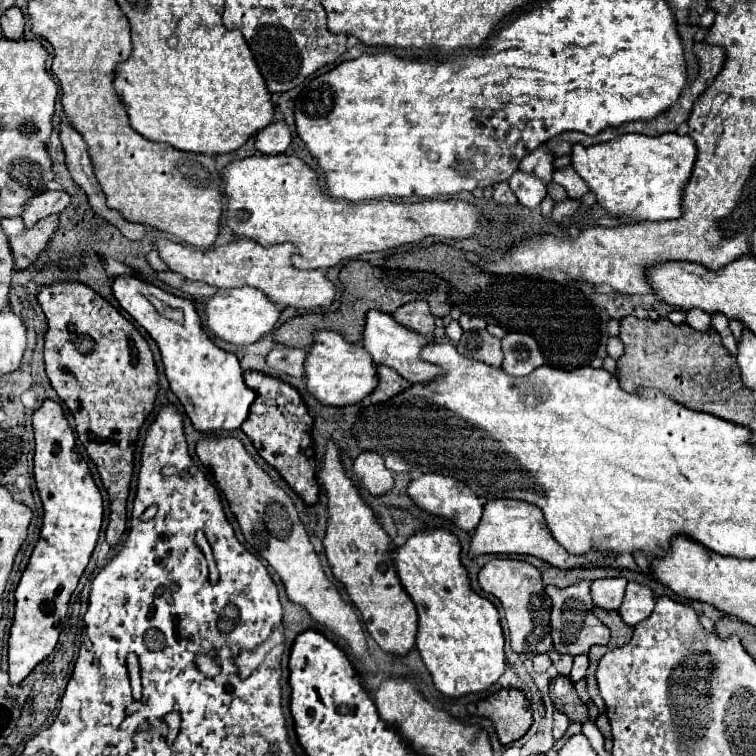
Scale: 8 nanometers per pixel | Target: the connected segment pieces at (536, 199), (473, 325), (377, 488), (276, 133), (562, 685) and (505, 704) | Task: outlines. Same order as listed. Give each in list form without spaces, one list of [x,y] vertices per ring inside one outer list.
[[[516,170],[512,174],[510,188],[516,194],[516,198],[520,200],[520,204],[524,204],[530,210],[538,208],[546,196],[546,184],[540,178],[536,178],[532,174],[524,174],[520,170]]]
[[[462,316],[460,320],[460,326],[462,330],[484,330],[486,328],[486,320],[482,320],[480,316]]]
[[[362,452],[354,460],[354,474],[374,496],[382,496],[394,486],[394,474],[384,466],[384,456],[378,452]]]
[[[272,122],[256,134],[256,150],[262,154],[282,154],[292,142],[292,132],[286,122]]]
[[[558,676],[550,682],[550,698],[552,698],[556,710],[566,714],[570,718],[570,722],[584,724],[588,720],[588,710],[586,710],[584,702],[578,698],[574,684],[572,684],[572,680],[568,680],[568,676]]]
[[[502,688],[480,702],[484,702],[484,716],[494,722],[496,734],[504,746],[528,732],[532,724],[532,710],[522,690]]]

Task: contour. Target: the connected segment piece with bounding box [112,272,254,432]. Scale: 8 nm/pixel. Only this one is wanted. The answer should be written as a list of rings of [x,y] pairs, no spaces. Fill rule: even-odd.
[[[132,272],[114,278],[112,294],[120,302],[120,306],[154,338],[160,348],[164,374],[170,382],[170,390],[182,402],[188,418],[192,420],[194,428],[200,432],[214,432],[214,430],[236,430],[248,416],[250,404],[254,402],[254,392],[244,384],[242,368],[238,358],[232,352],[218,348],[210,336],[202,328],[202,320],[192,304],[192,300],[174,296],[164,292],[158,286],[152,286]],[[152,294],[168,308],[178,308],[182,312],[182,322],[172,322],[168,316],[160,314],[152,302],[146,298]]]

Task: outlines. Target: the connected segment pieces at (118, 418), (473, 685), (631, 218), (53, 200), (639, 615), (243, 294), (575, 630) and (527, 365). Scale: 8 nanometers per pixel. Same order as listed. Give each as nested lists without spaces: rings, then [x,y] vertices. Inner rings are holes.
[[[80,282],[42,286],[38,304],[46,316],[46,376],[74,416],[76,432],[96,464],[110,498],[106,540],[118,542],[126,530],[126,500],[132,478],[134,442],[148,412],[154,408],[158,374],[148,342],[100,294]]]
[[[434,528],[434,530],[414,532],[402,548],[398,546],[392,552],[392,560],[396,564],[402,586],[406,588],[406,592],[410,594],[418,610],[416,648],[420,650],[420,656],[432,674],[434,686],[444,696],[454,696],[454,698],[470,692],[488,690],[492,684],[496,684],[496,680],[502,676],[506,668],[504,634],[502,634],[498,610],[490,600],[472,592],[468,572],[460,562],[460,550],[462,550],[460,540],[450,530]]]
[[[624,134],[604,144],[582,146],[576,144],[572,148],[572,166],[574,170],[588,182],[590,190],[596,194],[598,204],[612,216],[624,222],[658,222],[672,220],[682,216],[682,194],[684,186],[690,180],[694,162],[696,162],[696,142],[690,136],[678,134],[662,134],[662,136],[644,136],[644,134]]]
[[[50,190],[42,192],[24,204],[24,210],[22,210],[24,226],[32,228],[40,218],[46,218],[50,214],[58,214],[68,204],[70,204],[70,196],[66,192],[50,192]]]
[[[628,582],[624,602],[618,608],[622,620],[630,626],[636,626],[644,618],[648,618],[654,610],[654,594],[648,586],[638,582]]]
[[[242,286],[242,288],[234,288],[234,290],[218,290],[218,294],[206,302],[206,326],[208,326],[208,330],[214,336],[218,336],[226,342],[238,344],[238,346],[254,344],[264,334],[272,332],[280,314],[282,314],[282,308],[278,304],[270,302],[264,292],[260,292],[252,286]]]
[[[584,580],[580,584],[568,586],[568,588],[556,588],[556,586],[546,586],[546,594],[552,600],[552,638],[554,638],[554,648],[560,654],[586,654],[594,644],[608,644],[610,640],[610,630],[604,626],[594,614],[594,602],[590,596],[590,582]]]
[[[510,332],[506,338],[502,338],[502,352],[502,370],[512,376],[528,376],[534,368],[544,364],[536,340],[522,332]]]

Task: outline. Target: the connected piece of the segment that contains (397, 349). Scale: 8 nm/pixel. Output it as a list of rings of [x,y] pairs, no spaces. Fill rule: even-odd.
[[[370,310],[368,316],[366,316],[366,326],[364,326],[364,348],[366,352],[372,354],[372,358],[376,358],[378,364],[384,364],[384,366],[390,366],[394,368],[402,378],[406,378],[410,384],[430,384],[432,380],[440,378],[444,372],[436,366],[436,364],[430,364],[426,360],[422,360],[420,356],[420,350],[434,342],[436,338],[445,335],[445,327],[436,327],[432,336],[422,336],[402,324],[398,324],[396,320],[392,320],[394,316],[392,314],[386,314],[386,312],[380,312],[380,310]]]

